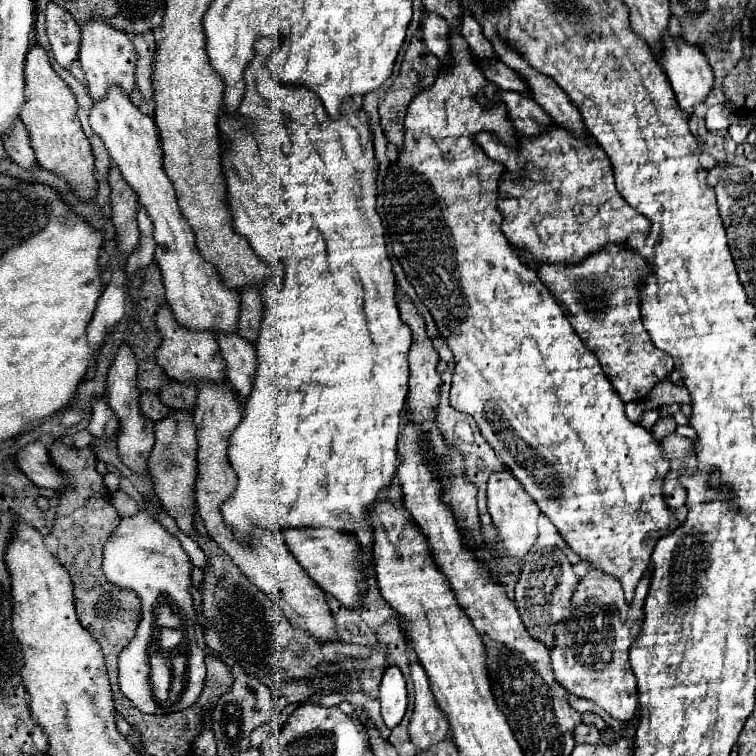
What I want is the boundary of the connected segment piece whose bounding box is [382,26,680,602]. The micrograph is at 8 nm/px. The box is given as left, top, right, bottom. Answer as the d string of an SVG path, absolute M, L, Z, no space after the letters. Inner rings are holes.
M452 26L450 28L450 36L448 36L448 44L450 44L450 66L448 66L448 70L442 70L442 72L438 72L436 74L436 82L432 84L432 86L428 86L426 90L422 90L420 94L416 94L414 96L414 100L410 102L410 106L408 106L408 114L406 114L406 120L404 120L404 128L406 128L406 132L404 132L404 144L402 144L402 148L400 148L400 154L398 154L398 160L394 162L394 164L390 164L390 168L388 168L388 172L386 172L386 176L384 176L384 194L382 194L382 220L384 220L384 228L386 228L386 234L388 234L388 238L390 238L390 244L392 244L392 252L394 252L394 256L398 258L398 262L402 264L402 268L404 268L404 272L406 272L406 278L412 282L412 286L416 288L416 294L422 298L422 302L428 306L428 310L432 312L432 316L434 316L434 320L436 320L436 326L438 326L438 330L440 330L440 334L446 338L446 342L448 342L448 346L450 346L450 350L452 350L452 354L454 354L454 360L456 360L456 368L454 368L454 376L452 376L452 390L450 390L450 404L456 408L456 410L460 410L460 412L468 412L474 420L476 420L476 424L478 424L478 428L480 428L480 432L482 432L482 436L484 436L484 440L492 446L492 450L500 456L500 460L502 460L502 464L506 466L506 468L510 468L512 470L512 474L518 478L518 482L524 486L524 490L534 498L534 502L538 504L538 508L550 518L550 522L558 528L558 532L562 534L562 538L568 542L568 546L582 558L582 560L588 560L592 566L596 566L596 568L600 568L600 570L604 570L604 572L608 572L608 574L612 574L612 576L616 576L618 580L620 580L620 584L622 584L622 588L624 588L624 594L626 594L626 598L628 598L628 602L632 600L632 594L634 594L634 588L636 588L636 584L640 582L640 578L646 574L646 570L648 570L648 566L650 566L650 554L652 554L652 550L654 550L654 544L664 536L664 534L670 534L674 528L678 528L680 524L678 524L678 520L676 520L676 516L674 516L674 512L668 508L668 504L664 502L664 494L662 494L662 484L664 484L664 478L666 478L666 474L668 474L668 470L670 470L670 460L664 456L664 448L662 448L662 444L660 444L660 440L656 440L654 438L654 434L650 432L650 430L646 430L644 426L640 426L640 424L634 424L634 422L630 422L628 418L626 418L626 414L624 414L624 402L622 402L622 398L620 398L620 394L616 394L616 390L612 388L612 382L608 380L608 376L602 372L602 366L600 366L600 362L598 362L598 358L594 356L594 354L590 354L590 350L584 346L584 342L578 338L578 334L572 330L572 326L570 326L570 322L568 322L568 318L564 318L564 312L560 310L560 306L556 304L556 300L552 298L552 294L548 292L548 288L542 284L542 280L538 278L538 274L536 274L536 270L532 268L532 266L526 266L522 260L520 260L520 256L518 256L518 250L512 250L512 246L508 246L508 240L502 236L502 234L498 234L498 224L494 224L494 206L496 206L496 202L498 202L498 184L500 184L500 180L504 178L504 174L506 174L506 170L504 170L504 166L500 164L500 162L492 162L486 154L484 154L484 150L476 144L476 134L478 132L482 132L482 130L488 130L488 132L492 132L498 140L502 140L506 146L510 146L510 148L518 148L518 134L516 134L516 130L514 130L514 126L512 126L512 120L510 120L510 116L508 116L508 112L506 112L506 106L500 102L500 104L496 104L494 102L494 98L496 98L496 86L490 82L490 80L486 80L484 78L484 74L482 74L482 70L480 70L480 66L474 62L474 58L472 58L472 54L470 54L470 48L468 48L468 44L466 44L466 40L464 40L464 36L458 32L458 28L456 26ZM478 92L484 92L484 98L486 100L492 100L492 104L486 108L486 106L482 106L482 102L478 100Z

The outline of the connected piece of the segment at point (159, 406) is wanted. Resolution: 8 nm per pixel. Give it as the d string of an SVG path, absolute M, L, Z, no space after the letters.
M144 392L140 396L140 408L146 416L154 418L154 422L160 420L160 418L166 418L170 414L170 410L160 402L158 394L154 394L154 392Z

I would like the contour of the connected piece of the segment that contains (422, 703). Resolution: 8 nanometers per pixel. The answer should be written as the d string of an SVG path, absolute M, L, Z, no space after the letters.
M418 660L410 662L410 676L414 680L416 700L414 700L414 714L408 726L408 734L416 744L416 748L424 750L424 746L430 746L432 742L440 742L440 738L446 738L450 724L444 710L438 706L428 676Z

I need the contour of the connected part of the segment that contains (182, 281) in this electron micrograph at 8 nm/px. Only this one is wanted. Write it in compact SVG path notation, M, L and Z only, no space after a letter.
M112 88L108 92L108 98L104 98L104 102L98 102L92 106L90 110L90 126L92 130L102 138L102 142L106 144L110 158L118 164L124 180L128 182L128 186L136 192L138 196L138 204L148 212L152 224L154 224L154 240L158 244L156 248L156 264L162 272L162 282L166 288L166 300L176 316L176 320L192 330L212 330L212 332L234 332L236 330L236 322L238 322L238 304L240 304L240 296L238 292L234 292L232 288L226 286L226 282L218 276L216 268L210 266L202 254L198 252L196 246L196 234L192 232L192 226L188 224L188 220L182 216L178 200L176 200L176 192L172 182L168 180L168 174L164 170L164 156L162 156L162 148L160 148L160 138L158 138L158 128L154 124L154 120L146 114L142 114L130 100L124 98L124 94L120 94L120 90Z

